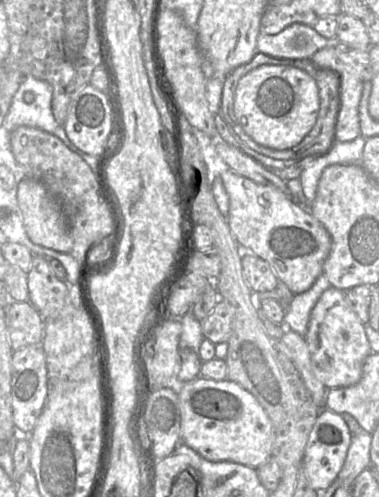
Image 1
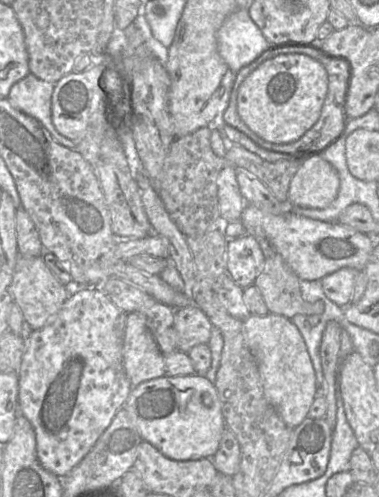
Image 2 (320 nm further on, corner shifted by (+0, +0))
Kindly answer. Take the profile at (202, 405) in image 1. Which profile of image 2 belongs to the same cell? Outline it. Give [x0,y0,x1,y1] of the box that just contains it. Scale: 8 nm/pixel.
[122,374,226,460]

